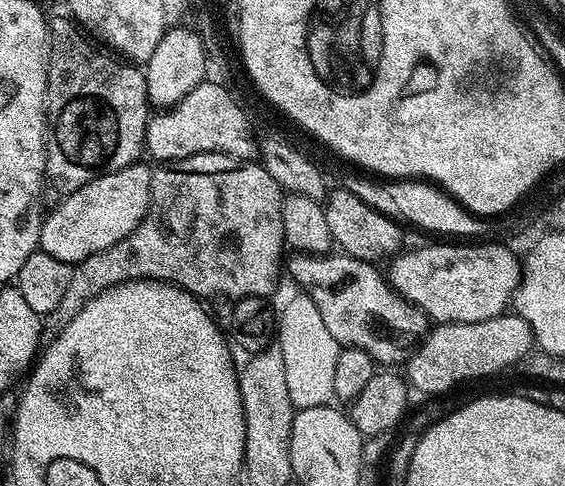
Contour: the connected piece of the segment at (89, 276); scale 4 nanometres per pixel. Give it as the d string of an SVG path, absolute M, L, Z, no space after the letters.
M202 151L199 155L193 155L187 159L178 159L175 163L167 163L157 169L159 171L155 170L150 177L150 208L146 210L146 216L140 221L140 225L136 225L136 229L132 229L132 233L128 233L128 237L124 237L124 241L116 241L116 245L112 245L100 253L92 253L92 257L73 264L72 281L68 285L67 291L64 292L63 299L56 305L56 309L52 309L52 313L44 316L44 331L47 336L59 335L68 325L68 321L72 321L72 317L76 317L76 313L80 313L80 309L84 309L84 305L88 305L88 301L92 301L92 297L104 293L104 289L112 289L116 285L131 283L137 279L163 280L171 284L177 284L197 297L227 295L230 301L247 299L253 295L270 297L270 294L273 293L274 286L278 283L278 274L281 276L284 271L284 255L282 259L282 251L284 252L286 247L284 221L282 220L284 192L276 181L272 181L272 177L263 169L261 162L228 157L224 153Z

